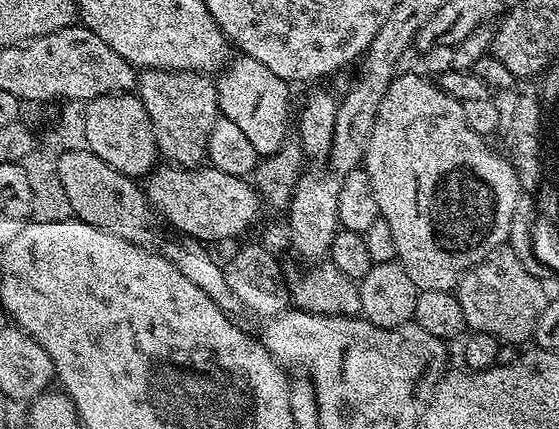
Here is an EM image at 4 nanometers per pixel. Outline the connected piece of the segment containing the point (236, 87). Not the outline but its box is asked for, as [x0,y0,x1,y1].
[216,55,292,158]

